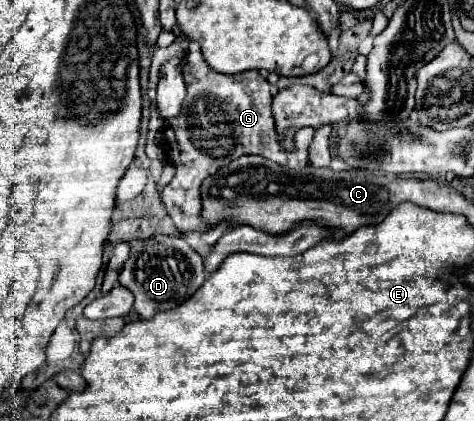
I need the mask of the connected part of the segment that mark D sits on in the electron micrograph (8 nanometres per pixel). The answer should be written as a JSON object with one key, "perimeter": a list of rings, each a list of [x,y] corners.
{"perimeter":[[[157,235],[131,245],[131,253],[121,269],[119,283],[135,295],[135,311],[139,317],[147,319],[161,309],[173,309],[181,305],[181,301],[191,297],[203,285],[205,277],[207,273],[203,269],[201,255],[193,251],[185,239]]]}

